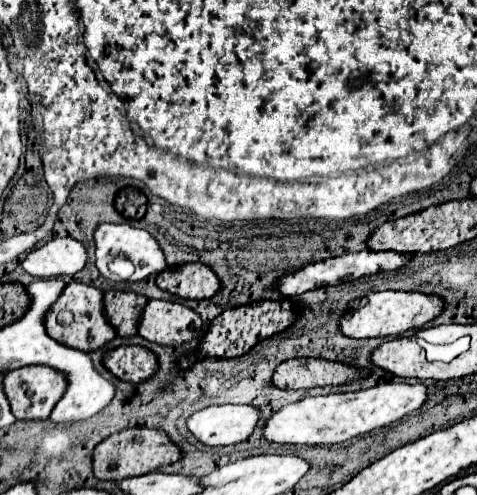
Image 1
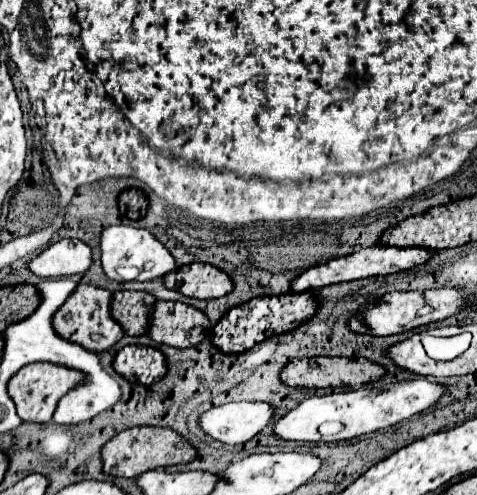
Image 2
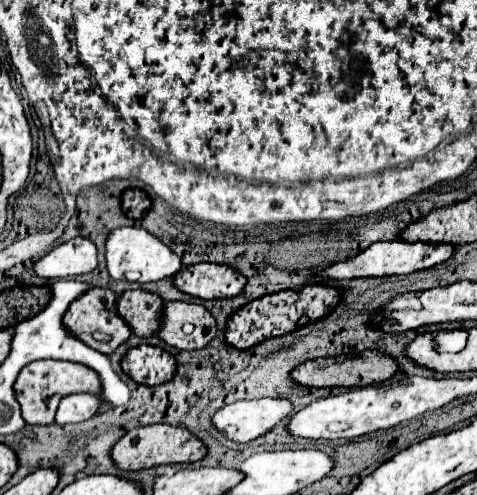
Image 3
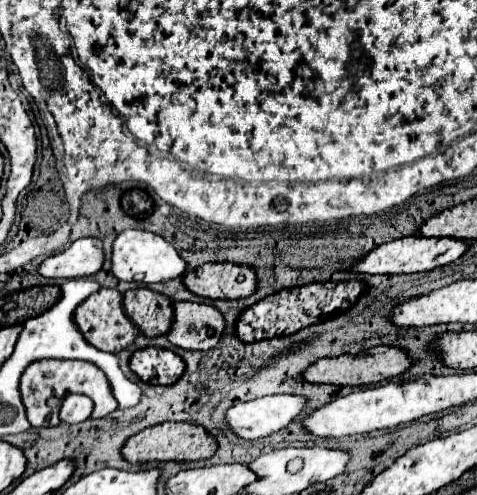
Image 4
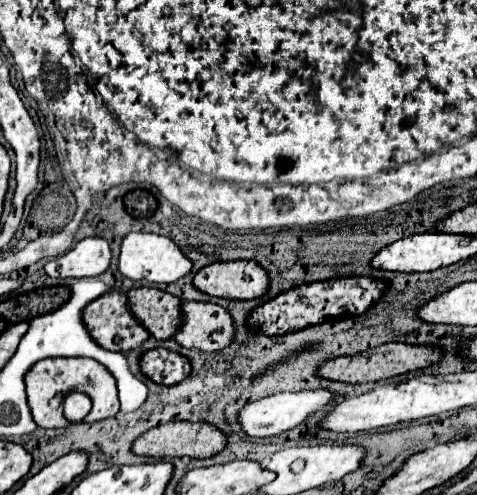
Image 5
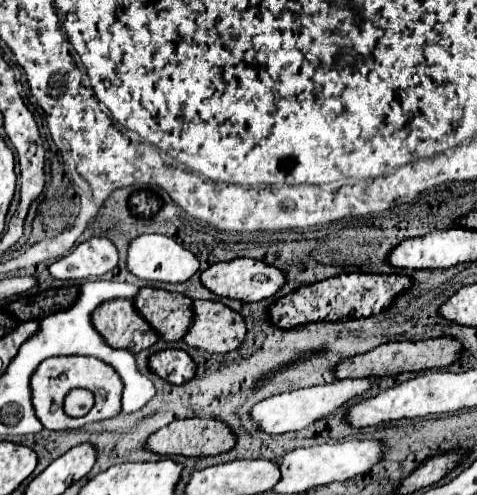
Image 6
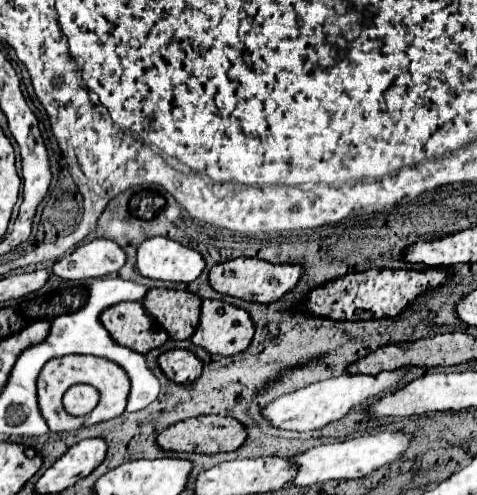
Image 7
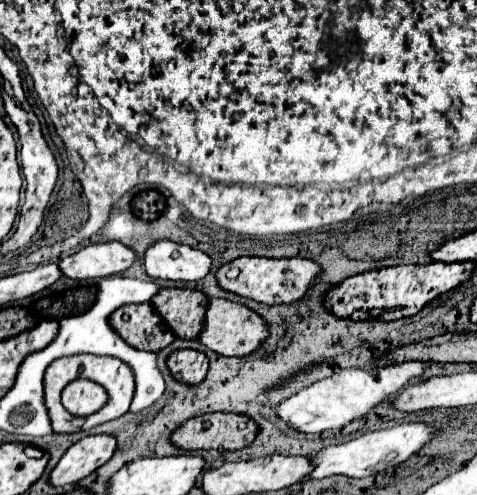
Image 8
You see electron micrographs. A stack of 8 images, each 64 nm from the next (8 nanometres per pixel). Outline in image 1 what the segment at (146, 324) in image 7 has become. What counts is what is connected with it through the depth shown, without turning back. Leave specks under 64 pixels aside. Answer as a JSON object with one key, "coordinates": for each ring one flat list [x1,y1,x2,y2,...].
{"coordinates":[[68,282,60,294,60,298,48,308,44,326,50,338,58,340,64,346,82,350,82,352,92,352,108,344,112,338,116,338,114,328,104,316,104,304,102,304,102,290,80,284,80,282]]}

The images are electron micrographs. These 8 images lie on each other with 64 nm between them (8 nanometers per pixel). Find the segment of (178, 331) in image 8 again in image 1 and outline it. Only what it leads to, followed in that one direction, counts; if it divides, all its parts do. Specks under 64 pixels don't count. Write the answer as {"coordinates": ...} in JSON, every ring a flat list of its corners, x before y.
{"coordinates":[[104,292,104,314,118,336,136,336,138,320,142,316,142,308,146,302,148,298,134,292]]}

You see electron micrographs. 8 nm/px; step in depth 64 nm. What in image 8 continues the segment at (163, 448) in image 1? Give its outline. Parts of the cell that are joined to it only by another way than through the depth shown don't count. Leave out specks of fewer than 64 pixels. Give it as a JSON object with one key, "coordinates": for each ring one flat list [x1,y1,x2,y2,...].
{"coordinates":[[214,412,214,414,202,414,186,420,170,434,170,442,182,450,240,450,244,446,250,446,256,434,258,434,258,426,248,416]]}

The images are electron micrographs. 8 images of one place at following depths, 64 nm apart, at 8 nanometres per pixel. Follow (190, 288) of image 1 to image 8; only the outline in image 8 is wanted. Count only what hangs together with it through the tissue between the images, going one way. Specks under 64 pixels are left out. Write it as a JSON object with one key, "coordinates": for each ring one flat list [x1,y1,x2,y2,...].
{"coordinates":[[236,258,216,270,216,280,222,290,264,304,292,304,300,300,302,292,316,276,318,264,304,258]]}

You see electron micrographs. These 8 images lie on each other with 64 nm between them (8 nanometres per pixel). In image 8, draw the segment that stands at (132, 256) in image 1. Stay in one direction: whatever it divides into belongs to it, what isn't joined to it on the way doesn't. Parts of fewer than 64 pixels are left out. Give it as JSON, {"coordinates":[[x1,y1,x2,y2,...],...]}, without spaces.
{"coordinates":[[158,240,144,252,144,270,150,278,168,280,202,280,212,266,210,256,184,244,170,240]]}

